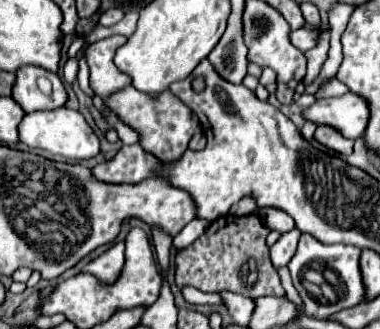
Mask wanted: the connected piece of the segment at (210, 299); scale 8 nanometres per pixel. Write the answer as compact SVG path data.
M191 286L181 289L184 299L190 304L223 306L224 303L218 293L204 293Z

